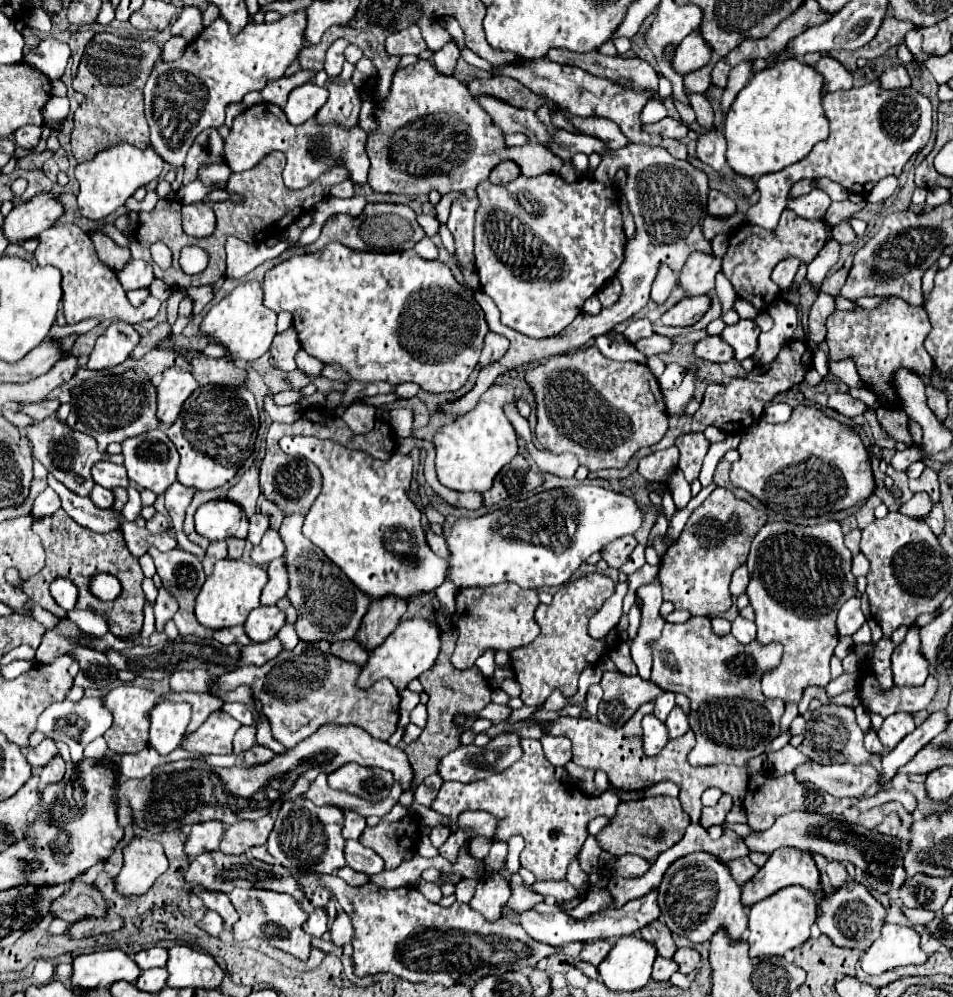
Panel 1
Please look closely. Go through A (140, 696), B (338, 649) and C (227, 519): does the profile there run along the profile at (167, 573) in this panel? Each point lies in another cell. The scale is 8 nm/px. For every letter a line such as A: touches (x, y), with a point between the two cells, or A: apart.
A: apart
B: apart
C: apart

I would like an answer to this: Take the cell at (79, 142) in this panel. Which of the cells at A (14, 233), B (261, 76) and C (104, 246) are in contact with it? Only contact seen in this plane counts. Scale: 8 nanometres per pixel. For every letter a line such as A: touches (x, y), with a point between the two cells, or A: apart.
A: apart
B: touches (144, 103)
C: apart

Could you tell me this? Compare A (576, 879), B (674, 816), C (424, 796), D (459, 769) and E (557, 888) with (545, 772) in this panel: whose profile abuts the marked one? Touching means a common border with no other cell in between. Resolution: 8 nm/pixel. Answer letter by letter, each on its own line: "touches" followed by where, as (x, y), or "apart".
A: touches (567, 868)
B: touches (616, 809)
C: touches (436, 795)
D: touches (494, 773)
E: touches (550, 879)

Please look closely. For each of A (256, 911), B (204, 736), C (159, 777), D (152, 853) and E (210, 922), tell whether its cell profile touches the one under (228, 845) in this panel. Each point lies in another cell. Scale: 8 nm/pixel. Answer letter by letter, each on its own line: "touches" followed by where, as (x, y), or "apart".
A: apart
B: apart
C: touches (250, 819)
D: apart
E: apart

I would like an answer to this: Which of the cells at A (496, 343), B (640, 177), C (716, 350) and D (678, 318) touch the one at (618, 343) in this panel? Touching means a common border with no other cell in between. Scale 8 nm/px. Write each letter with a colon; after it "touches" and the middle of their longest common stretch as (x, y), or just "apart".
A: apart
B: touches (599, 336)
C: apart
D: apart

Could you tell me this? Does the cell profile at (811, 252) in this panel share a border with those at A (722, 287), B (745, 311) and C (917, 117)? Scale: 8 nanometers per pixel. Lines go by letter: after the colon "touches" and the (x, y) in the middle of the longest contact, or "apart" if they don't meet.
A: touches (731, 282)
B: touches (751, 303)
C: touches (765, 228)

